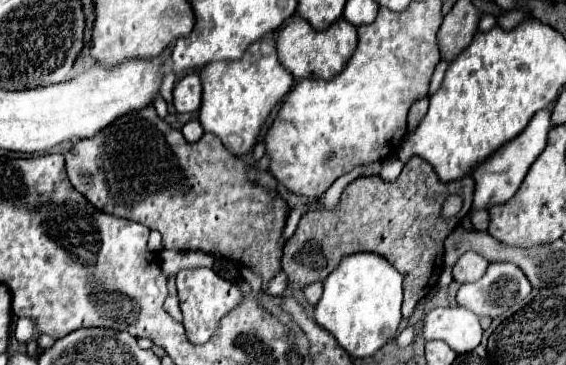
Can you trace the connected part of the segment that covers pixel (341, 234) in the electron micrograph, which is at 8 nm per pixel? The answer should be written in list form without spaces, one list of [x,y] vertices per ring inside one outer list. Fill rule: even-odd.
[[[413,156],[405,162],[403,172],[395,182],[383,182],[379,176],[363,176],[353,180],[341,194],[337,208],[317,210],[301,216],[295,234],[283,248],[283,272],[289,278],[289,288],[305,288],[311,282],[325,280],[345,256],[373,252],[387,258],[403,276],[403,316],[409,318],[421,298],[427,296],[439,280],[443,268],[443,242],[469,214],[473,200],[473,178],[441,186],[433,178],[427,162]],[[449,194],[463,198],[461,212],[451,218],[441,218],[443,200]]]

